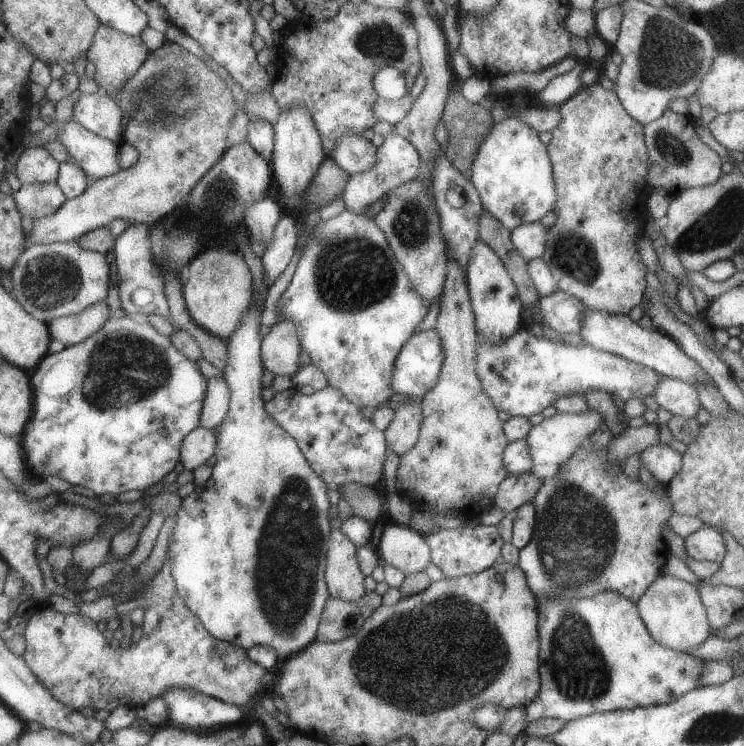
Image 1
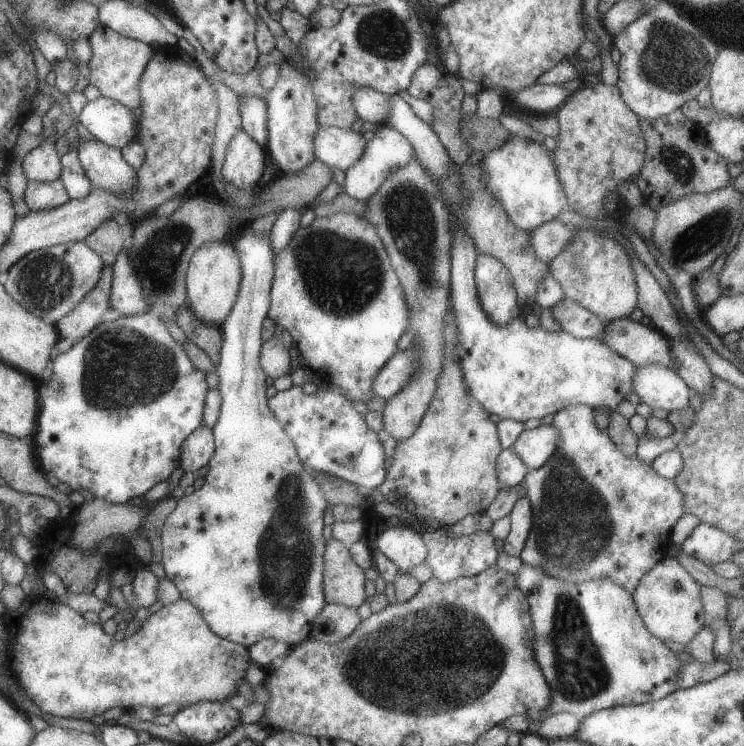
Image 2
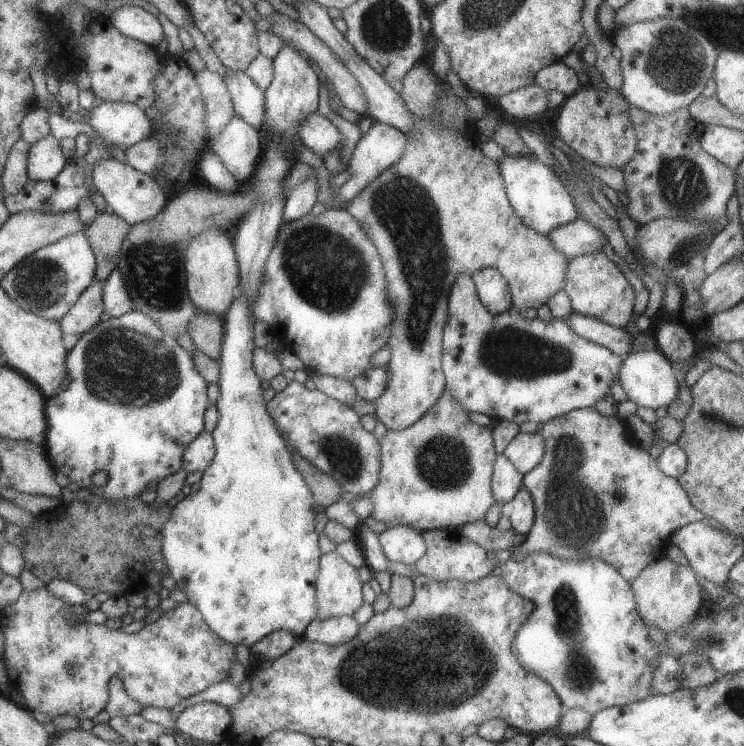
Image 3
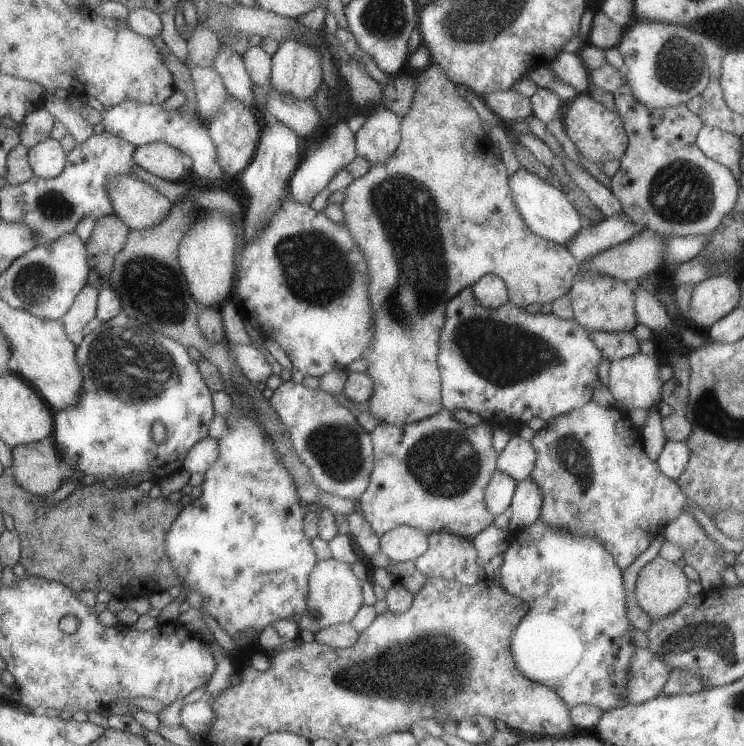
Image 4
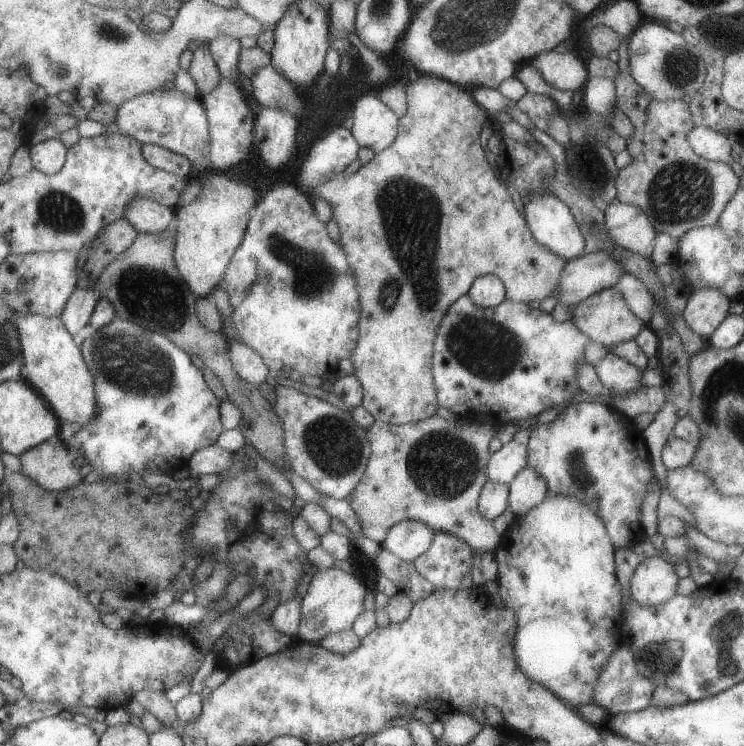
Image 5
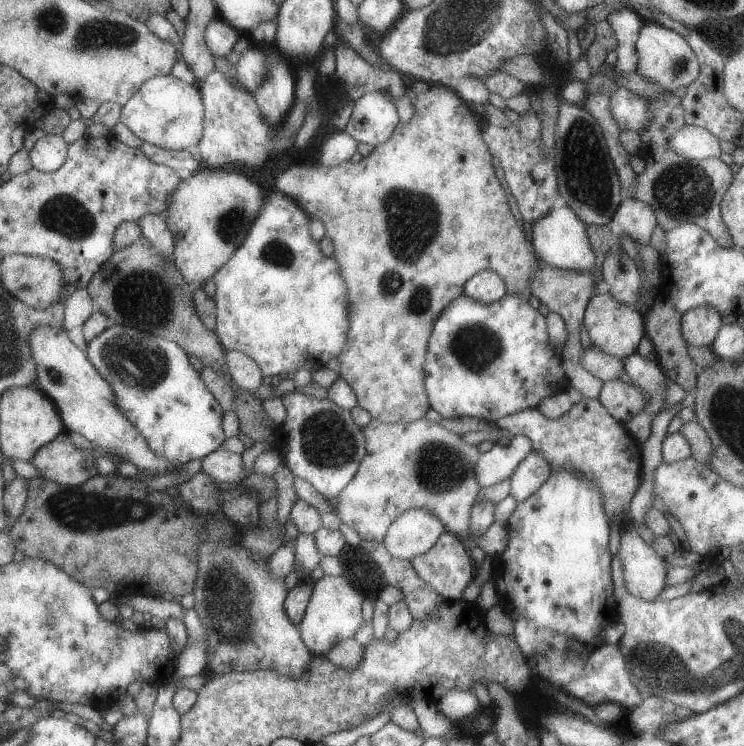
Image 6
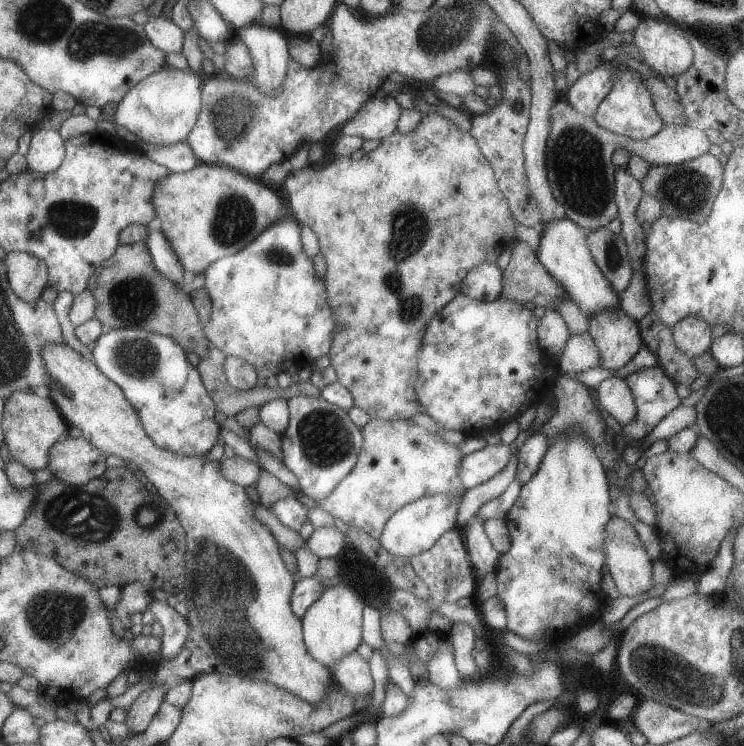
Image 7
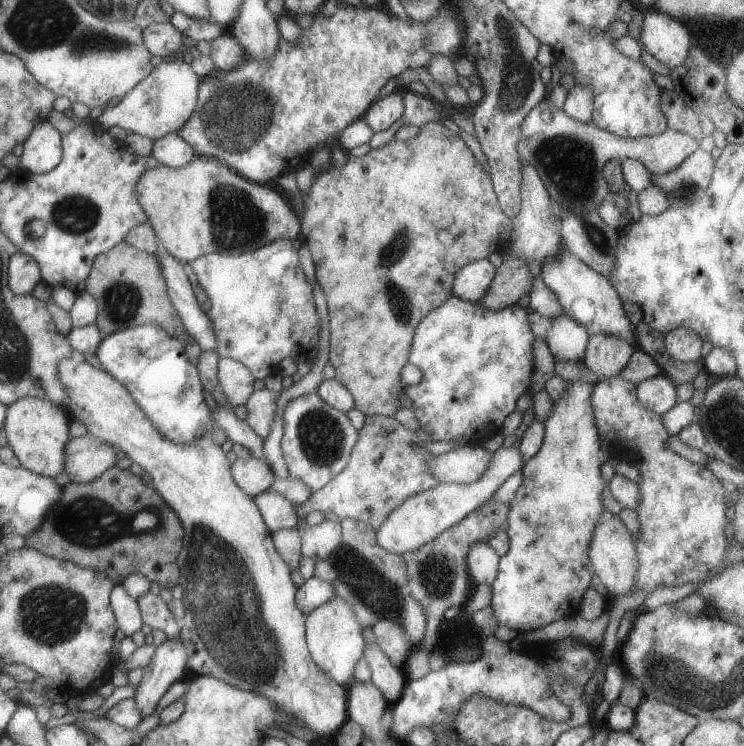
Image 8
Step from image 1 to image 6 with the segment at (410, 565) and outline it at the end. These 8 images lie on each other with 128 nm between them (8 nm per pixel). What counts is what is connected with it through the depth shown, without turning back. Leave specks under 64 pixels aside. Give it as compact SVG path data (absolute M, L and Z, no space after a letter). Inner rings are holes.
M412 508L398 516L383 543L391 556L411 560L425 554L438 541L446 526L426 508Z

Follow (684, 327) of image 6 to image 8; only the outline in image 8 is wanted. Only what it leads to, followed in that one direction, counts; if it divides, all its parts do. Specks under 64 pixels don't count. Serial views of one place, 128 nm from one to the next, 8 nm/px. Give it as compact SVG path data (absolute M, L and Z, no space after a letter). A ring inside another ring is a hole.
M675 328L665 334L665 347L672 358L682 362L700 361L703 338L689 328Z

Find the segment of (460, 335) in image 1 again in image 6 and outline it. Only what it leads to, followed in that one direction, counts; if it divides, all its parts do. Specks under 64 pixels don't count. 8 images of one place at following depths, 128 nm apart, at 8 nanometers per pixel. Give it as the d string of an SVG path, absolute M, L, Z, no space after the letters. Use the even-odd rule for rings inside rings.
M426 417L408 423L382 423L373 419L362 432L365 436L366 454L354 479L336 496L338 502L334 510L341 524L350 526L363 540L383 542L388 528L398 516L412 508L426 508L440 518L446 530L460 539L466 534L487 556L494 559L505 552L510 544L510 536L505 525L494 520L488 530L482 532L480 536L472 534L470 530L470 514L481 488L476 480L476 462L481 452L476 446L467 444L461 435L451 431L451 427L445 423L433 422Z

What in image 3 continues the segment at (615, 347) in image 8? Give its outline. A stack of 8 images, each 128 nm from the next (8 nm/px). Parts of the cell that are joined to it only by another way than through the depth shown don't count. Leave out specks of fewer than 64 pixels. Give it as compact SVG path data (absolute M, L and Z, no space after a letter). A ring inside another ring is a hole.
M603 250L568 259L568 272L564 278L563 290L570 298L573 311L602 320L614 327L626 328L634 314L636 299L634 288L622 270L606 256Z

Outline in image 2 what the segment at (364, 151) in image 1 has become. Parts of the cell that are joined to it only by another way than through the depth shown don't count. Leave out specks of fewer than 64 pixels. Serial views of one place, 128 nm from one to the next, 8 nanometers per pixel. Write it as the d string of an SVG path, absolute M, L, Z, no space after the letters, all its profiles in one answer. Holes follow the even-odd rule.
M320 126L314 136L314 156L333 170L345 172L362 158L366 142L362 133L352 129Z

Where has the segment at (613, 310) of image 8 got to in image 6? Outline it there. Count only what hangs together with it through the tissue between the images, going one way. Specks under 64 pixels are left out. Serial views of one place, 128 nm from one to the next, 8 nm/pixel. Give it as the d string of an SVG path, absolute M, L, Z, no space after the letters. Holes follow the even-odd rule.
M568 206L550 210L540 220L536 220L532 226L535 253L546 265L572 272L586 272L586 270L601 272L601 267L596 262L590 238L588 238L588 228Z

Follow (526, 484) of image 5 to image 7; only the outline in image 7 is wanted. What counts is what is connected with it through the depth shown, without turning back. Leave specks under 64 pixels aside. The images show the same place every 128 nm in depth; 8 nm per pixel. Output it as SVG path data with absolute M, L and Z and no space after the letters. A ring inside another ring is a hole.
M540 430L538 432L533 432L525 435L519 445L520 449L518 454L518 467L516 478L518 482L528 484L532 480L532 476L538 472L540 464L546 452L548 452L548 438L546 434L542 434Z

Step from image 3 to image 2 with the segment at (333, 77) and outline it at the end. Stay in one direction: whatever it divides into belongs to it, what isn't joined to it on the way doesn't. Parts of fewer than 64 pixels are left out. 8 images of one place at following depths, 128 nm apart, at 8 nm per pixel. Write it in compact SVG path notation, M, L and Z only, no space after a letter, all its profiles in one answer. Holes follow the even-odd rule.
M354 86L352 104L358 117L368 123L386 123L390 114L390 95L366 86Z

